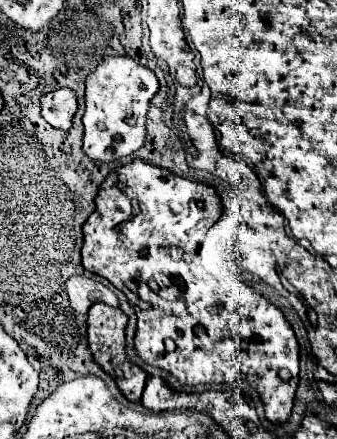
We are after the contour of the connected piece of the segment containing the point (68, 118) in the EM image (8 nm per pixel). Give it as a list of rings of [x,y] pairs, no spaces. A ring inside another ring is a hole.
[[[58,88],[58,90],[44,94],[40,98],[40,104],[42,104],[42,118],[50,126],[58,130],[70,130],[72,118],[78,110],[76,96],[70,88]]]

